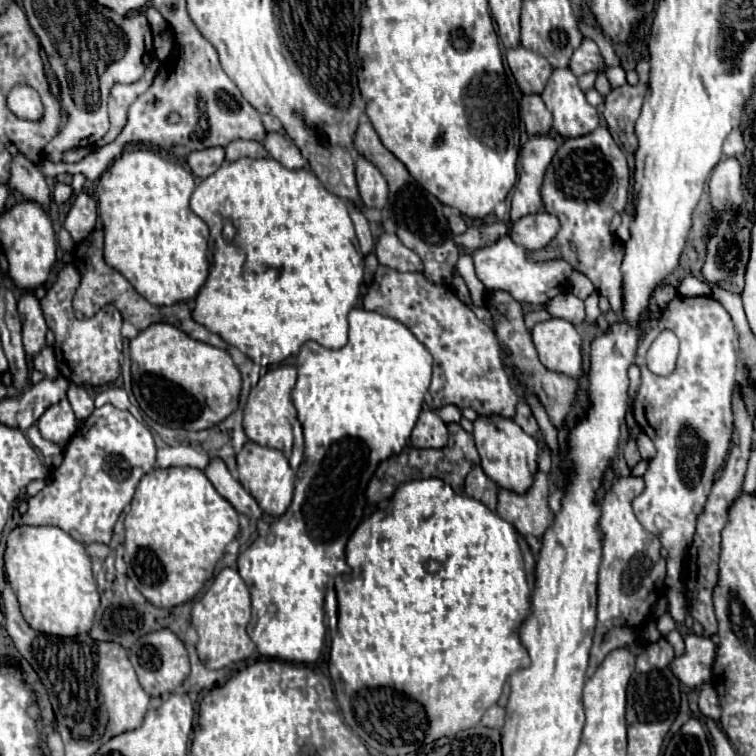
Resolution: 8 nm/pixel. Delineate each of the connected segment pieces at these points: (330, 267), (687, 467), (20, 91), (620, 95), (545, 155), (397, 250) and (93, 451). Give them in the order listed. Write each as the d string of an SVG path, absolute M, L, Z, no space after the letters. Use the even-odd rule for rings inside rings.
M239 158L235 162L225 162L215 174L211 174L209 178L205 178L195 188L189 206L211 228L209 248L211 248L211 254L213 254L207 282L203 284L203 288L199 290L199 294L195 296L195 308L193 308L193 320L195 322L203 324L213 334L219 334L227 344L237 346L255 364L263 364L263 362L267 362L267 364L279 364L285 358L295 356L299 352L299 348L307 340L315 340L321 346L331 348L331 350L337 350L337 348L345 346L345 340L347 340L347 314L349 314L349 310L357 302L359 286L363 282L365 264L363 264L363 254L361 254L359 244L357 244L353 222L349 218L347 202L343 198L339 198L339 196L331 194L329 190L325 190L325 186L319 182L319 178L311 170L307 170L307 168L303 168L303 170L287 170L283 164L279 164L273 158L263 158L263 160Z
M675 296L669 306L661 312L661 318L657 322L657 328L651 328L645 338L639 344L637 360L635 364L641 368L641 386L633 400L633 416L641 430L655 442L657 456L651 460L649 470L645 472L645 492L633 500L633 510L637 520L655 536L659 536L663 548L669 552L669 568L677 568L677 564L685 554L685 550L693 542L697 516L703 512L703 506L709 498L713 476L723 466L725 456L729 454L731 436L733 436L733 388L737 384L735 372L737 372L737 356L735 356L735 328L731 322L731 316L723 310L719 302L707 296ZM661 330L673 330L677 338L681 340L681 350L677 358L677 368L669 376L655 376L645 366L645 352L649 344L655 340L655 336Z
M15 86L7 96L7 104L13 114L25 120L39 120L43 114L39 94L29 86Z
M641 60L637 64L637 74L639 74L639 84L637 86L621 86L613 88L611 94L605 98L605 120L607 126L613 134L619 136L619 142L627 152L635 152L637 148L637 138L635 138L635 120L639 118L643 96L647 90L647 80L649 80L649 62Z
M533 136L521 148L521 174L519 184L515 186L511 220L515 222L521 216L537 214L541 210L541 180L549 160L557 152L557 142L551 136Z
M383 232L375 244L375 254L379 264L395 268L399 272L415 272L415 270L423 270L423 264L419 260L419 256L405 248L401 244L401 240L395 234L387 234Z
M111 404L95 408L93 414L81 424L73 440L65 448L63 464L53 472L47 486L29 498L29 510L21 516L29 526L57 526L77 542L103 542L109 544L113 526L121 512L129 506L139 480L155 468L155 440L147 426L143 426L129 410L119 410Z

